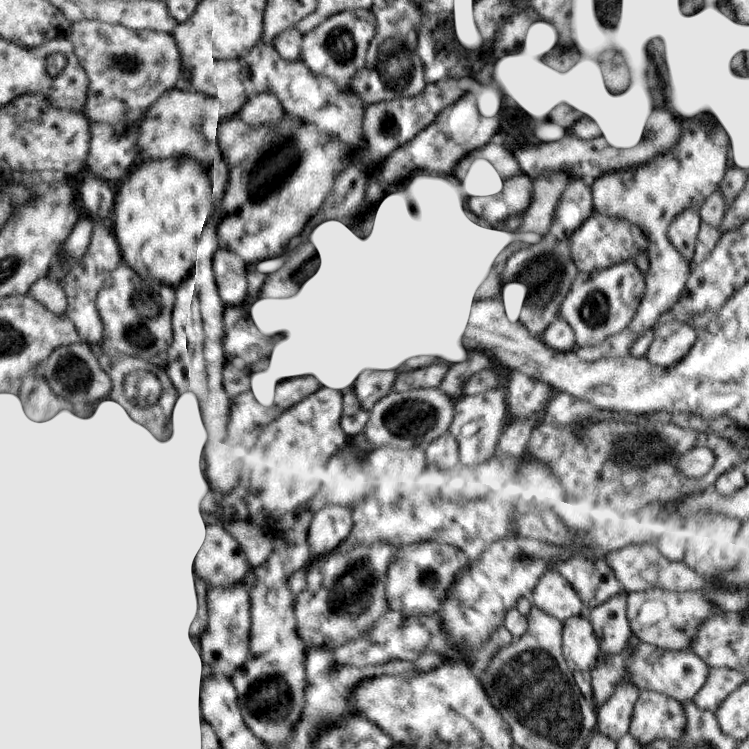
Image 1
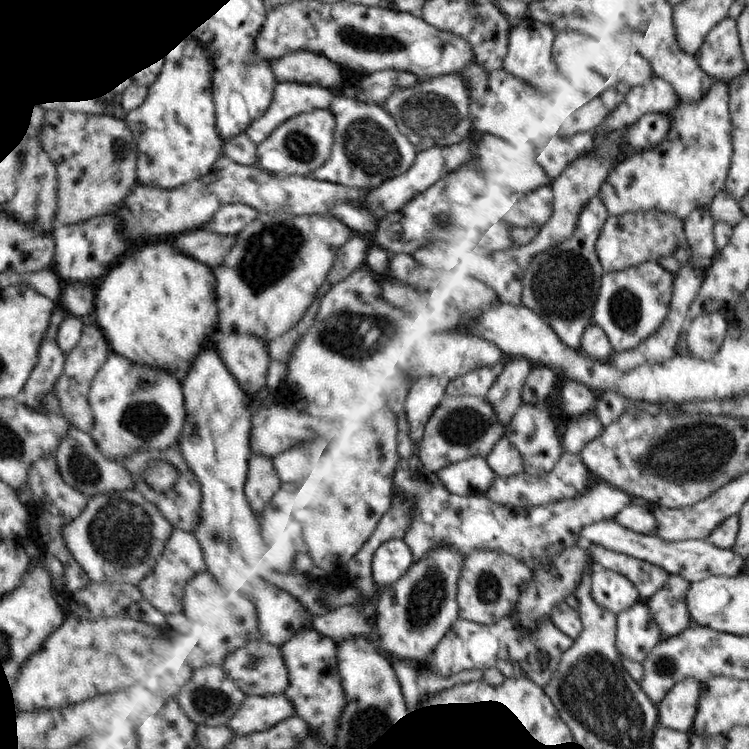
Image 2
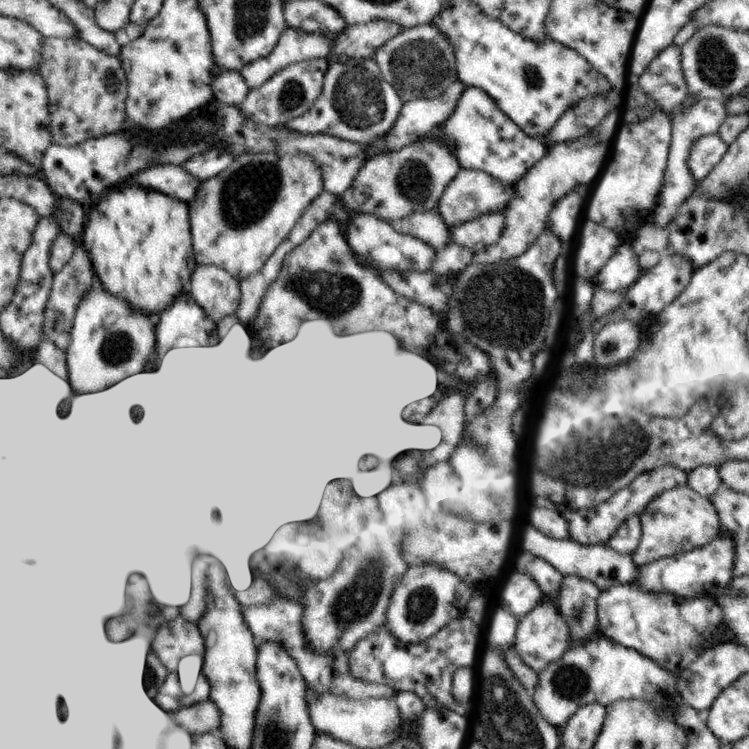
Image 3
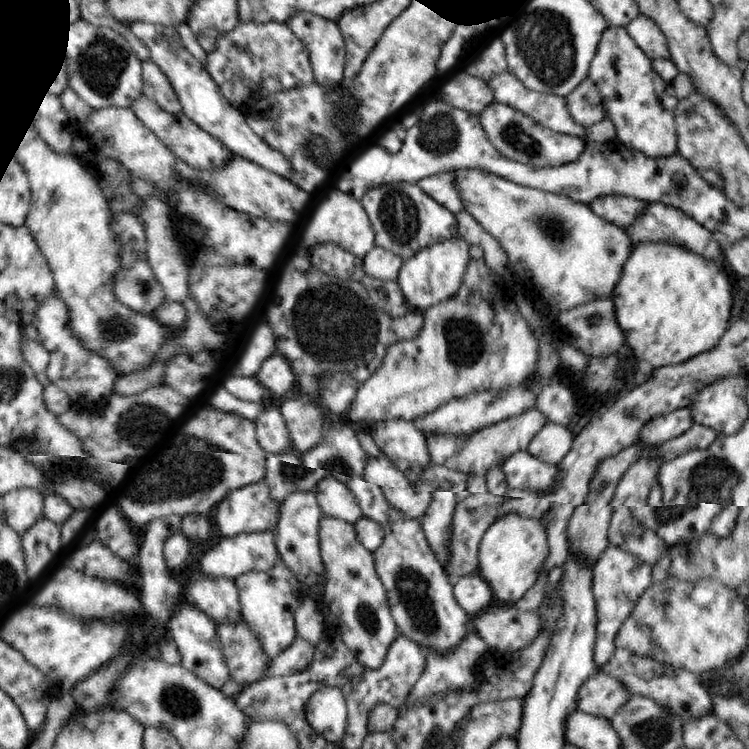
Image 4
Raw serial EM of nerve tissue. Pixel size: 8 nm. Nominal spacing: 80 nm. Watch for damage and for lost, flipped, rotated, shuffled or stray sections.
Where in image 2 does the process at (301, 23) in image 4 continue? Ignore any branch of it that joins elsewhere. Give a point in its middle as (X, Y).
(529, 57)

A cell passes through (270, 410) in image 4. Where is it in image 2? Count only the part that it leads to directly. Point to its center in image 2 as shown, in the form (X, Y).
(576, 433)

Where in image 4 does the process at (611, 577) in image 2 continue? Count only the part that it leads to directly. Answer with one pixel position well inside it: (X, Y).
(217, 598)

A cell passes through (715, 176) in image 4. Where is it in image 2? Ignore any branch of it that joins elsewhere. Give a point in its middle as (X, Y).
(98, 160)

